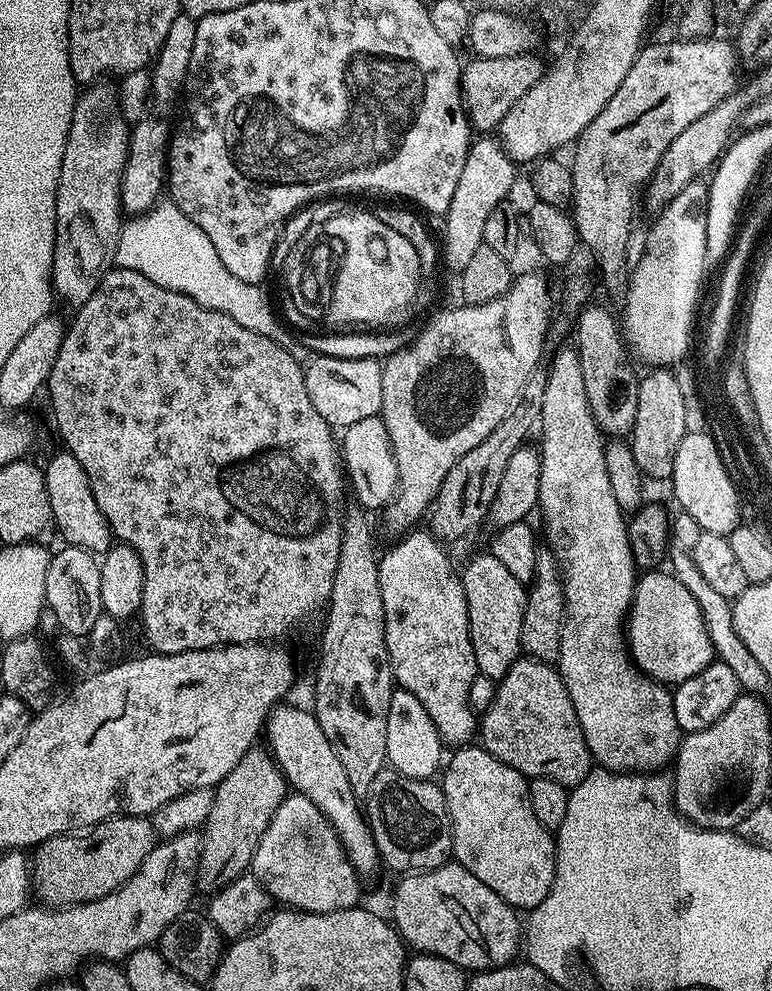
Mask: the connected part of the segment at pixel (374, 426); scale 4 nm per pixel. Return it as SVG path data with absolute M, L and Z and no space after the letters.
M380 416L362 418L362 422L354 422L354 426L343 429L342 467L351 491L352 488L356 491L355 499L361 508L383 510L388 507L389 502L396 494L398 466L392 453L392 443L388 437L388 431Z

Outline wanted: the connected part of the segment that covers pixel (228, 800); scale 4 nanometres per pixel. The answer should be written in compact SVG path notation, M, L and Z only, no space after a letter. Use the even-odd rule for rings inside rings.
M254 746L241 758L238 766L222 778L212 794L210 814L202 825L200 841L200 866L198 884L208 894L217 888L225 888L234 878L245 875L251 869L258 842L270 826L274 810L289 795L287 780L280 772L280 765L263 747Z

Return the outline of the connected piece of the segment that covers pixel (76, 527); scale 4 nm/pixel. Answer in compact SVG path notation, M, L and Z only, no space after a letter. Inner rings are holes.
M59 450L49 458L48 464L43 465L44 477L46 478L46 494L50 494L50 510L54 514L54 522L56 523L56 531L62 537L65 545L81 548L93 554L103 554L112 547L114 537L110 526L106 522L106 514L102 514L102 510L98 510L98 502L94 502L94 494L90 490L90 478L86 474L86 470L82 470L78 458L74 458L74 454L70 454L66 450Z

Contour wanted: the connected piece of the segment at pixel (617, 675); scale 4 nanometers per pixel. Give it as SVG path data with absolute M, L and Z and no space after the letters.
M575 347L560 348L556 352L556 357L552 360L552 365L546 368L548 377L546 378L546 398L542 402L542 418L538 425L538 436L544 441L538 444L541 458L541 484L538 512L544 515L544 532L548 535L547 547L551 549L556 563L560 566L560 574L564 581L564 629L560 635L560 658L558 661L558 671L566 690L570 694L570 702L574 702L574 714L578 714L578 722L582 726L582 734L586 746L590 750L593 761L601 769L609 772L639 772L647 774L653 770L663 769L664 763L671 761L676 755L676 749L680 747L682 733L678 726L678 718L674 718L674 702L672 692L659 680L652 680L644 675L636 667L626 643L626 621L629 612L632 611L632 600L636 596L636 582L638 579L638 569L632 551L630 550L630 540L628 538L628 520L624 509L618 506L614 498L614 490L610 490L610 478L606 475L606 454L604 446L605 437L602 435L599 426L596 424L591 414L586 396L586 387L582 378L582 367L579 362L579 354Z

